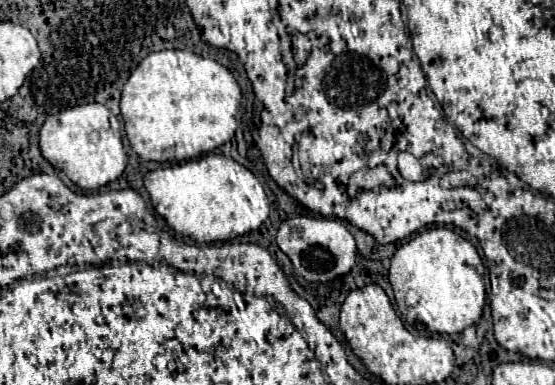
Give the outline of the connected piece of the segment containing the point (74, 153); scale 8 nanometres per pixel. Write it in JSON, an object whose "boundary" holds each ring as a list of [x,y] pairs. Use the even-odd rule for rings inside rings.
{"boundary":[[[83,104],[47,116],[39,132],[39,148],[53,168],[67,174],[67,178],[83,190],[99,190],[117,180],[127,166],[117,120],[109,108],[99,104]]]}

